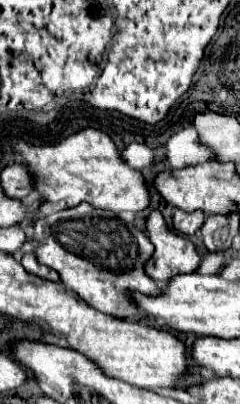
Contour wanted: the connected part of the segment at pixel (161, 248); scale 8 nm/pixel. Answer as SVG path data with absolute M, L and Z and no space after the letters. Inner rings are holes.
M158 210L150 214L146 226L150 240L156 246L154 256L146 264L146 274L152 280L156 280L162 288L164 282L168 282L168 278L174 278L176 274L196 272L200 268L200 254L196 252L192 240L168 230Z

